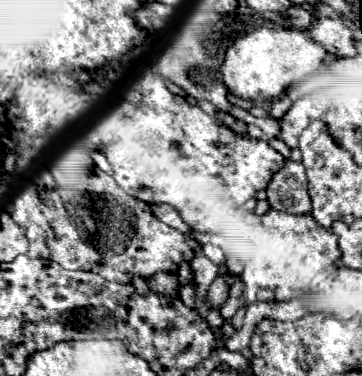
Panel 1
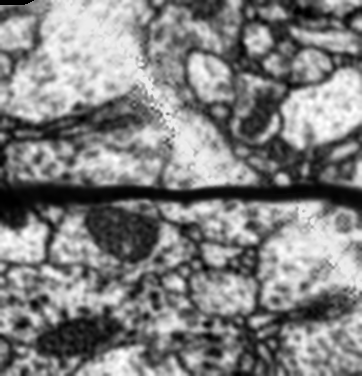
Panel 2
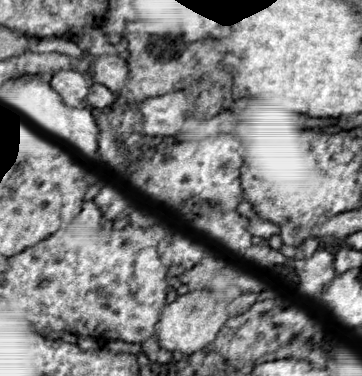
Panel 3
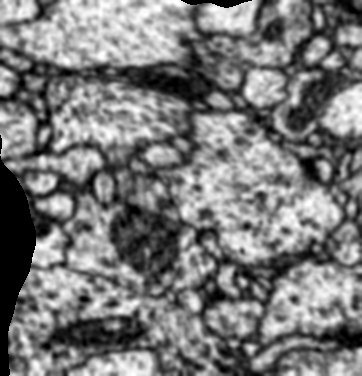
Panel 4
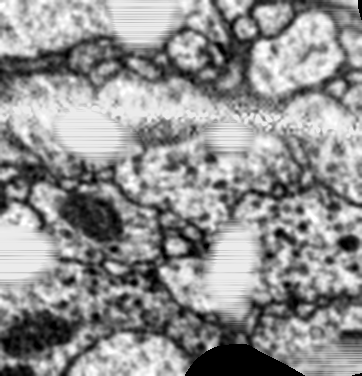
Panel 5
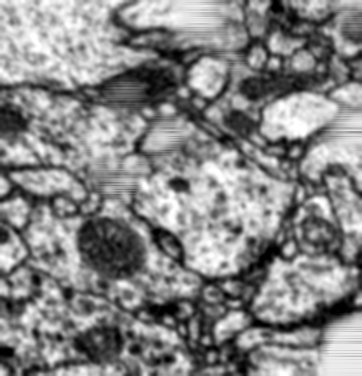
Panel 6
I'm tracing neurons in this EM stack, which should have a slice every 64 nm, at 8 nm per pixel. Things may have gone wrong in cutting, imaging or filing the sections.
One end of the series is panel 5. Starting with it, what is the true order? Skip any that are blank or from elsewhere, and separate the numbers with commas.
5, 3, 2, 4, 1, 6

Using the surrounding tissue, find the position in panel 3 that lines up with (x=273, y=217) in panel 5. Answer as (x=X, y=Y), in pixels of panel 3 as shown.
(x=126, y=245)

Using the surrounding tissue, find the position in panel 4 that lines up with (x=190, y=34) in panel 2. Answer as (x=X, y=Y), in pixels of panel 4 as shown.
(x=255, y=56)

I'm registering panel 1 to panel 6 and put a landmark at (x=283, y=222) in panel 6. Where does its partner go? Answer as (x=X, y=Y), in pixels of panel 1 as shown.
(x=255, y=186)

